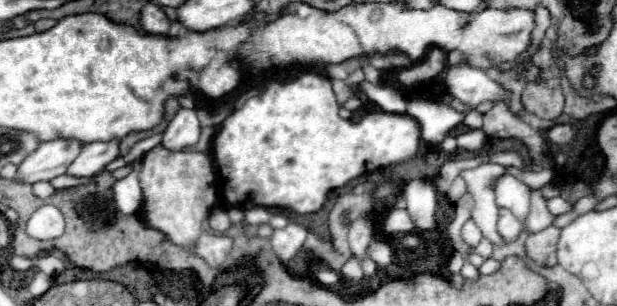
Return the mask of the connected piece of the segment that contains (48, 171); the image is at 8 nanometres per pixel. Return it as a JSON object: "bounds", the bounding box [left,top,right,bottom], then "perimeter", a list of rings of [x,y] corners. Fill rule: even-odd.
{"bounds":[18,140,82,182],"perimeter":[[[50,140],[44,142],[36,152],[32,152],[20,166],[18,166],[18,180],[20,182],[40,182],[52,180],[56,176],[66,174],[66,168],[78,156],[78,148],[82,148],[80,140]]]}

